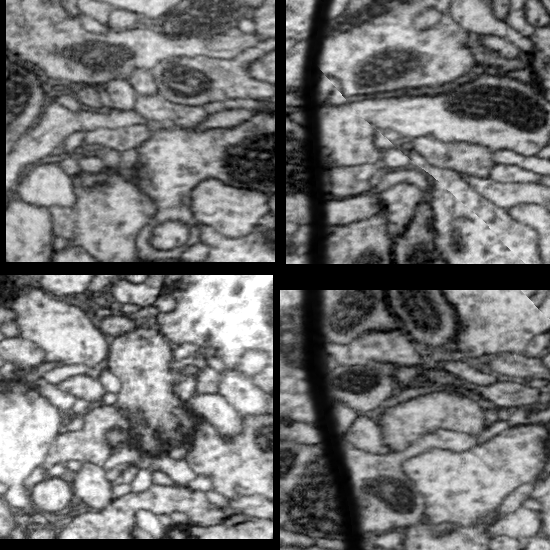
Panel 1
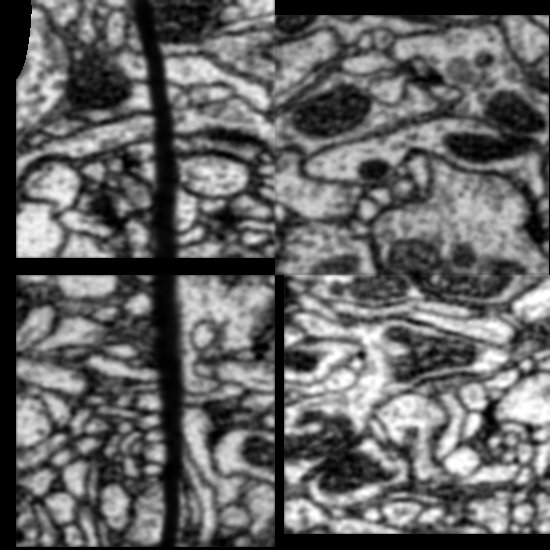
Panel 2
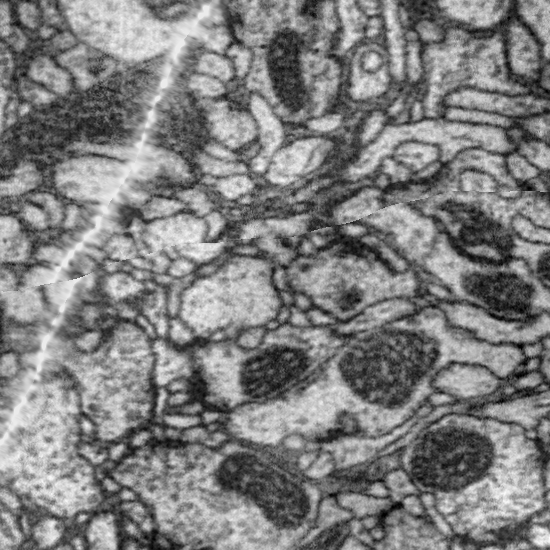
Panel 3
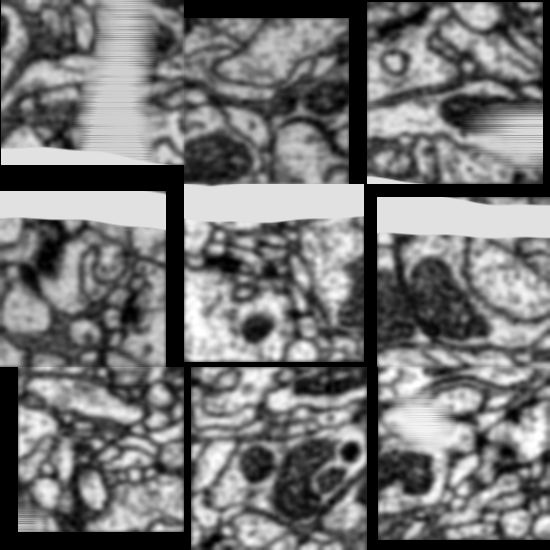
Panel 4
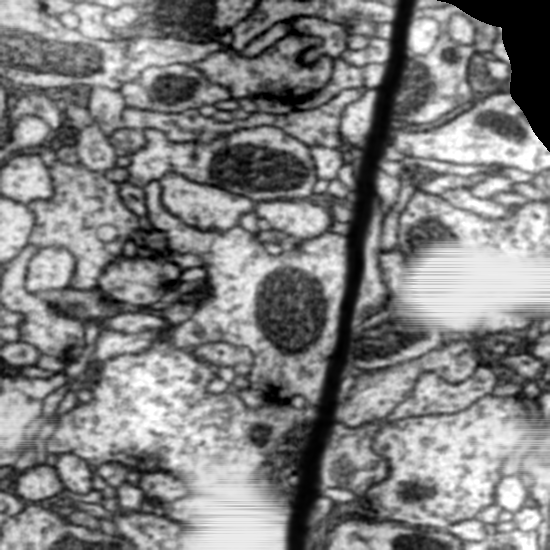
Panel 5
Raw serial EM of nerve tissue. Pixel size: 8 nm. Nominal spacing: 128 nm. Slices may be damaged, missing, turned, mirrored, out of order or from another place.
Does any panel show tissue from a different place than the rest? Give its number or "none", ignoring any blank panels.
none

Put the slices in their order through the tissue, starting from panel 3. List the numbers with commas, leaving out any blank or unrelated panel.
3, 2, 4, 1, 5

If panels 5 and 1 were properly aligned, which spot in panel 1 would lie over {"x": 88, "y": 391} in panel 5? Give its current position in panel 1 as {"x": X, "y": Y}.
{"x": 102, "y": 390}

